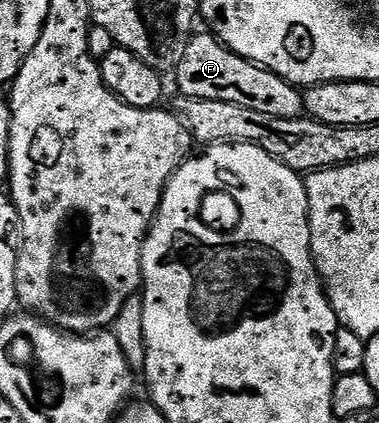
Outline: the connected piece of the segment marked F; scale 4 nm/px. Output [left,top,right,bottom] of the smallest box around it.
[173,34,304,119]

